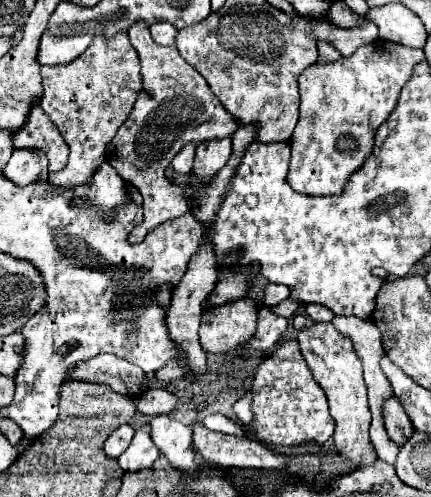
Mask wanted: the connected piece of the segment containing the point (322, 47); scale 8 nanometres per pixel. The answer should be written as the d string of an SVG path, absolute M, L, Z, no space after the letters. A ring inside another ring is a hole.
M320 40L320 44L318 44L318 52L320 52L318 62L328 62L328 60L336 60L336 58L340 58L340 52L338 52L336 48L328 46L328 42L322 42L322 40Z

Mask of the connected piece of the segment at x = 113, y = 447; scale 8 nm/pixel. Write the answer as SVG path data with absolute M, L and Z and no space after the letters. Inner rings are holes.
M122 424L120 428L116 428L116 432L112 432L112 436L106 440L104 444L104 452L110 456L110 458L118 458L132 442L132 436L134 436L134 428L130 424Z

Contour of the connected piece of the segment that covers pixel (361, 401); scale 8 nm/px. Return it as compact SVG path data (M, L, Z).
M314 322L308 328L302 328L298 334L298 344L302 350L302 356L306 358L314 380L322 386L328 404L330 414L336 422L334 432L334 448L344 458L352 460L356 466L372 466L378 456L370 442L368 428L370 428L370 408L366 398L366 384L362 378L362 360L358 358L352 340L346 334L340 334L332 322Z

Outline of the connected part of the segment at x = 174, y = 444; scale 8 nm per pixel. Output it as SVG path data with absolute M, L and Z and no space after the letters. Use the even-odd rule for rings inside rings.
M156 416L152 420L152 440L160 448L164 456L168 456L170 464L188 474L196 474L196 464L194 464L194 452L190 450L192 444L192 428L176 422L168 416Z

